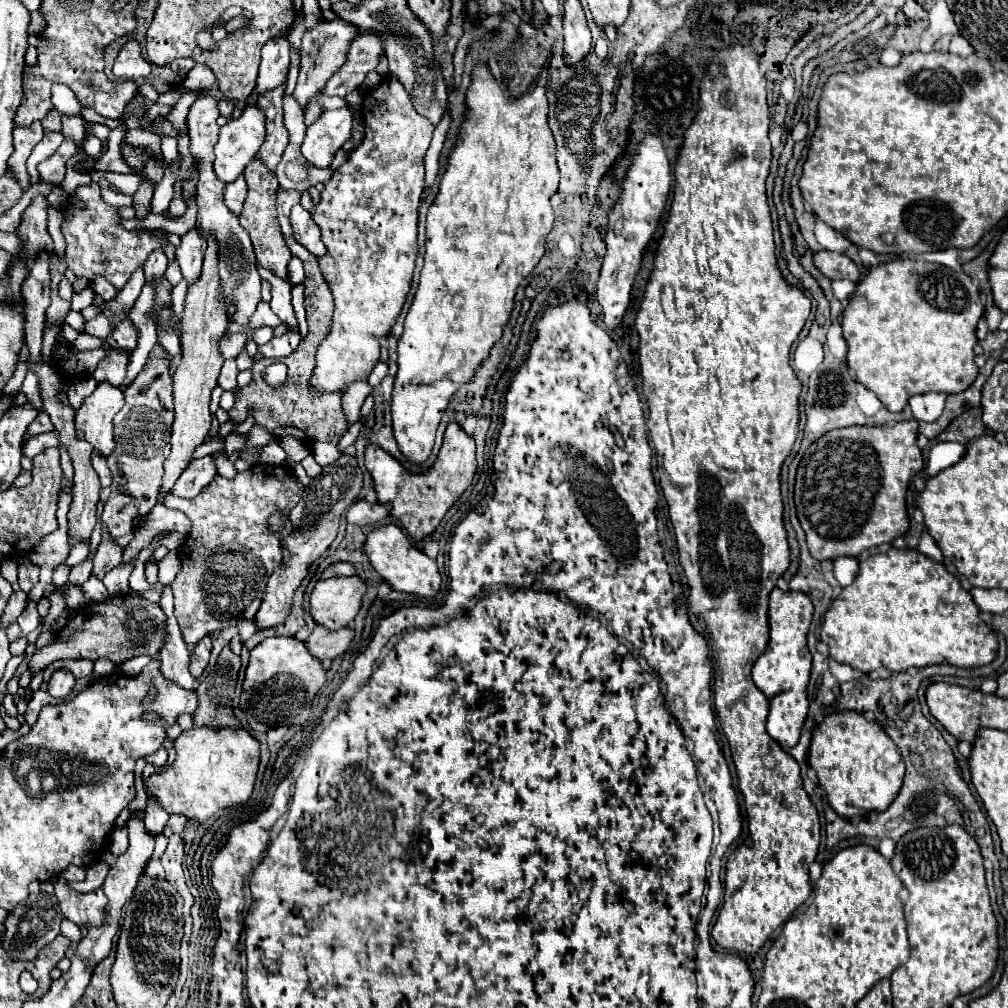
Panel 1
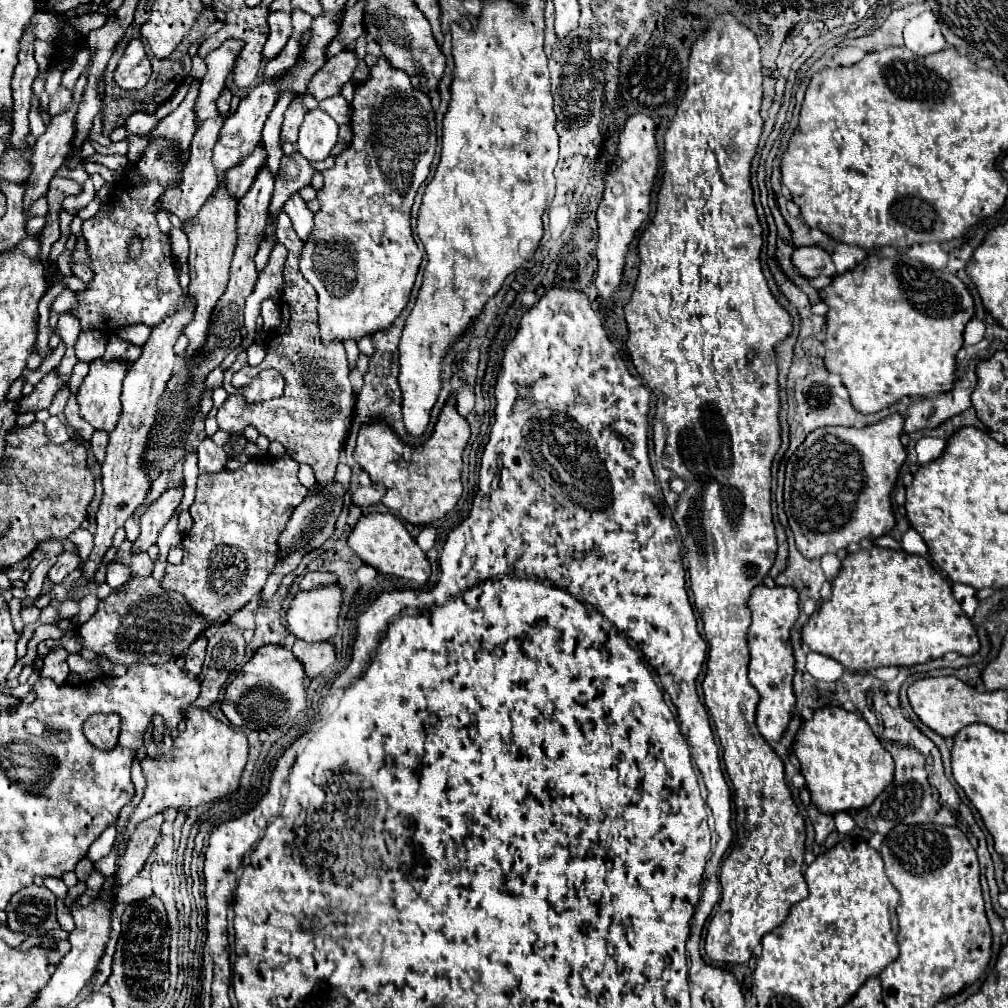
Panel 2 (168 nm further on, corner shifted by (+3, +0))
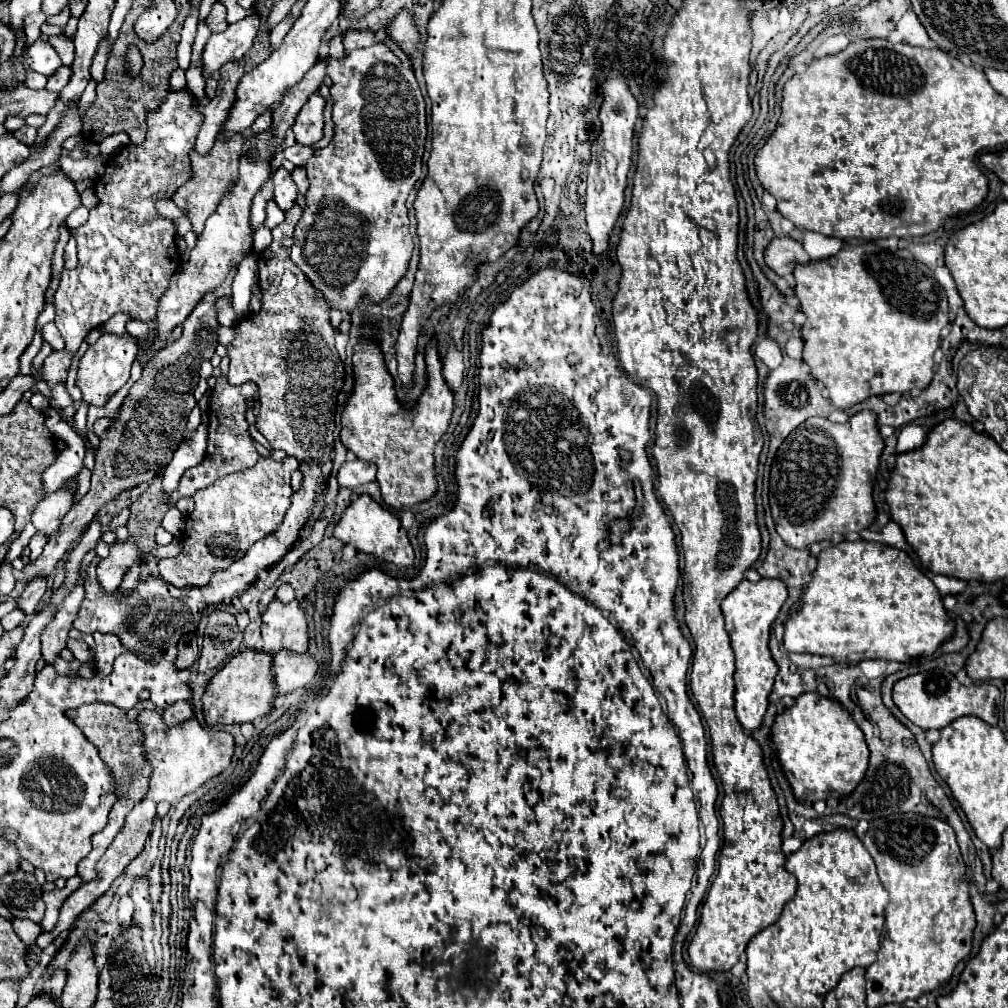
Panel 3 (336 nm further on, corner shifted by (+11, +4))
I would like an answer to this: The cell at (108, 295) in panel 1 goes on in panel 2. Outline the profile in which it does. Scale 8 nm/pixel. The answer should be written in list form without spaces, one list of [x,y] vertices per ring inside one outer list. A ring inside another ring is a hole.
[[[74,262],[72,264],[72,272],[74,272],[74,276],[78,276],[82,282],[90,282],[92,278],[94,278],[94,272],[86,266],[86,264],[80,264],[80,262]]]

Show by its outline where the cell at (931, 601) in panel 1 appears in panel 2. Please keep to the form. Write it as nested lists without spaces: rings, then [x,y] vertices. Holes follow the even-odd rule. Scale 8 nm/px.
[[[872,546],[870,550],[858,550],[858,552],[848,554],[848,556],[842,560],[842,570],[840,570],[840,574],[838,574],[830,584],[832,584],[832,598],[826,600],[826,602],[822,602],[820,608],[810,616],[808,624],[802,628],[802,640],[804,640],[804,644],[810,646],[810,650],[838,660],[838,662],[840,662],[846,670],[850,670],[850,672],[856,672],[856,670],[860,670],[860,668],[876,670],[876,668],[882,668],[882,666],[916,666],[916,664],[928,662],[928,660],[942,658],[942,656],[948,654],[948,652],[956,652],[956,654],[960,654],[960,656],[974,656],[974,654],[980,650],[980,640],[978,640],[978,636],[976,636],[976,630],[974,630],[970,618],[962,612],[960,602],[954,598],[952,586],[948,586],[948,580],[944,580],[944,578],[932,568],[932,564],[930,564],[928,558],[914,556],[914,554],[908,554],[908,552],[902,552],[902,550],[890,550],[890,548]]]

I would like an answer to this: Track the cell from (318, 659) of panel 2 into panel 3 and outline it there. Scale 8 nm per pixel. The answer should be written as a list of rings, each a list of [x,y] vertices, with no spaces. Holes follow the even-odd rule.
[[[278,652],[274,654],[272,662],[272,676],[278,688],[278,694],[294,692],[296,688],[304,688],[316,676],[318,664],[310,654],[292,654],[292,652]]]

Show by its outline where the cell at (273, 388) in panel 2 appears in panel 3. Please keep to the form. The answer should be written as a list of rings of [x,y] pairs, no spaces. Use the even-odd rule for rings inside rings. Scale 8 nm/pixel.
[[[228,356],[223,357],[219,365],[221,377],[216,380],[216,386],[212,388],[212,394],[210,394],[210,406],[208,406],[210,422],[208,422],[206,458],[198,466],[192,466],[182,474],[180,482],[178,482],[178,488],[170,494],[172,504],[176,504],[182,496],[194,496],[194,492],[210,486],[218,478],[224,478],[228,474],[252,468],[260,460],[260,454],[254,446],[254,438],[250,436],[248,422],[246,422],[246,400],[254,396],[258,386],[254,382],[246,382],[246,384],[240,384],[240,386],[228,384],[229,364]]]

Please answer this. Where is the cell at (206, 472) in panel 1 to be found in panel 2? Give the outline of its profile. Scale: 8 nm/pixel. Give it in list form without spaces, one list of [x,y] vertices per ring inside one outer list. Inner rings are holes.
[[[184,484],[178,488],[168,488],[150,508],[148,512],[140,518],[140,536],[134,542],[132,552],[140,552],[140,550],[148,550],[152,544],[156,544],[156,538],[160,534],[160,530],[164,528],[164,524],[170,520],[172,512],[176,510],[176,506],[180,504],[184,496]]]

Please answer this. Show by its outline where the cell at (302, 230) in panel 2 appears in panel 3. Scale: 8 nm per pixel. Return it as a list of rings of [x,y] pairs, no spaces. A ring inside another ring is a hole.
[[[280,166],[272,174],[272,182],[274,182],[274,200],[276,200],[276,204],[284,212],[288,212],[288,208],[292,208],[292,204],[296,202],[296,194],[298,194],[298,188],[296,188],[290,172]]]

